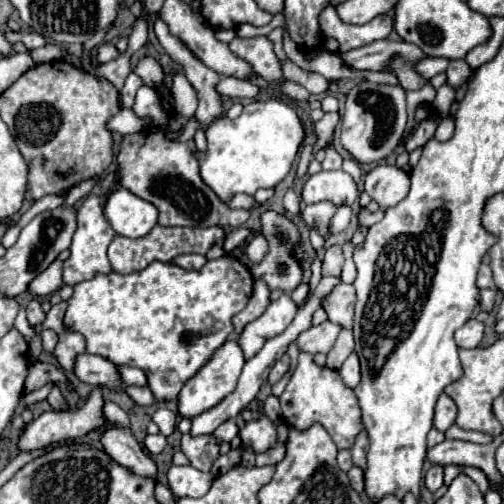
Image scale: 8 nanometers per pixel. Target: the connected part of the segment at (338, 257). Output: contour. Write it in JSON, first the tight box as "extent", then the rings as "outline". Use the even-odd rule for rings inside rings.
{"extent":[323,246,343,274],"outline":[[[331,246],[325,250],[325,260],[323,260],[323,274],[333,274],[335,266],[343,266],[343,252],[341,246]]]}

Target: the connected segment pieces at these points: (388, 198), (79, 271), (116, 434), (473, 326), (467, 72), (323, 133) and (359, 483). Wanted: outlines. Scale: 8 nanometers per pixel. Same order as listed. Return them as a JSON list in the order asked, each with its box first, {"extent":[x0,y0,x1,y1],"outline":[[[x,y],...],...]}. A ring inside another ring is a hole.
[{"extent":[365,164,409,210],"outline":[[[381,164],[373,168],[365,178],[365,192],[379,204],[381,210],[399,204],[407,196],[409,186],[409,174],[391,164]]]},{"extent":[63,196,115,286],"outline":[[[87,196],[87,200],[83,202],[83,206],[77,212],[77,230],[73,236],[73,244],[71,244],[71,256],[65,260],[65,270],[63,270],[63,282],[69,286],[75,286],[83,280],[93,278],[97,272],[111,272],[111,264],[107,258],[107,246],[113,240],[115,234],[109,234],[109,222],[103,214],[101,208],[101,200],[97,196]]]},{"extent":[101,426,157,480],"outline":[[[111,426],[103,432],[101,442],[105,446],[105,452],[127,470],[157,480],[157,464],[151,460],[149,454],[139,446],[131,430],[123,430],[117,426]]]},{"extent":[455,320,483,348],"outline":[[[469,320],[455,332],[455,342],[459,348],[475,348],[483,338],[483,324],[479,320]]]},{"extent":[447,60,471,86],"outline":[[[451,60],[447,68],[447,82],[451,86],[461,86],[471,76],[471,68],[465,64],[465,60]]]},{"extent":[313,112,339,152],"outline":[[[329,112],[325,114],[317,124],[315,124],[315,132],[317,132],[317,144],[313,148],[313,152],[317,152],[319,148],[323,148],[329,140],[329,136],[333,136],[335,132],[335,126],[339,122],[339,114],[337,112]]]},{"extent":[347,466,365,494],"outline":[[[353,466],[353,468],[347,472],[347,476],[349,476],[349,482],[351,482],[351,488],[361,494],[361,492],[365,490],[365,484],[363,484],[363,470],[361,470],[359,466]]]}]

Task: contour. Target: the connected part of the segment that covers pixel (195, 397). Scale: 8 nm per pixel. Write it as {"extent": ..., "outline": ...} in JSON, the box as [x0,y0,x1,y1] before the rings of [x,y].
{"extent":[177,340,245,418],"outline":[[[227,340],[223,346],[219,346],[213,352],[211,360],[183,386],[179,400],[177,400],[179,402],[179,414],[185,418],[195,418],[197,414],[217,406],[225,396],[229,396],[235,390],[237,380],[239,380],[239,372],[243,370],[243,364],[245,364],[245,356],[243,356],[243,350],[239,348],[237,340]]]}

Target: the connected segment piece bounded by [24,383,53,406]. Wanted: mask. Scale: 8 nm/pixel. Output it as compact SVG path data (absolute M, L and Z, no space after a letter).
M49 383L36 391L26 393L24 395L25 406L31 406L31 404L35 404L39 401L45 400L49 395L52 387L53 384Z

